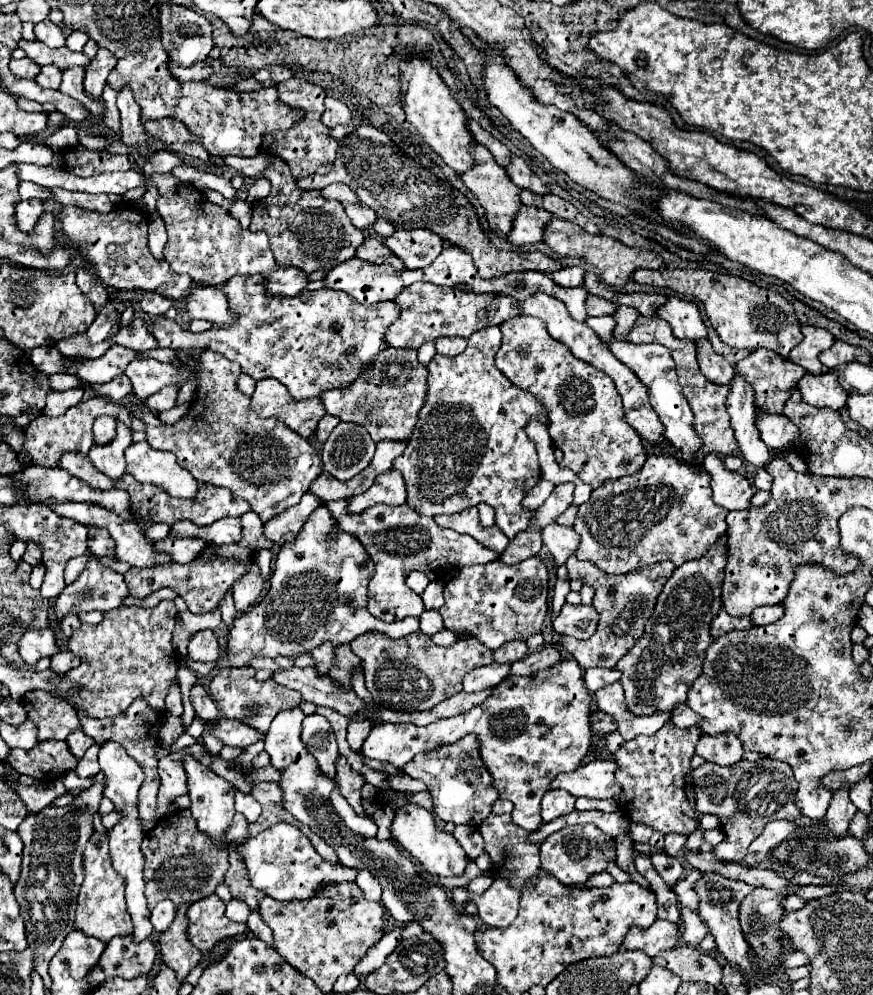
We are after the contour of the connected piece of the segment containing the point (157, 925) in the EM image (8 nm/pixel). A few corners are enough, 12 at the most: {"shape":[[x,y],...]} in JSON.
{"shape":[[164,899],[152,909],[150,921],[158,933],[176,917],[176,905]]}

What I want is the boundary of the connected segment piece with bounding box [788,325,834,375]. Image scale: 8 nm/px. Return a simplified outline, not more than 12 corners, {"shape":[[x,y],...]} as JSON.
{"shape":[[802,325],[804,339],[788,361],[820,375],[818,353],[830,349],[834,337],[826,329]]}

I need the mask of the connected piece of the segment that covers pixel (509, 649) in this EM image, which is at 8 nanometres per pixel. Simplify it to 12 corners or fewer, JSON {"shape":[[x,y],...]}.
{"shape":[[510,641],[496,649],[498,663],[514,663],[528,653],[526,641]]}

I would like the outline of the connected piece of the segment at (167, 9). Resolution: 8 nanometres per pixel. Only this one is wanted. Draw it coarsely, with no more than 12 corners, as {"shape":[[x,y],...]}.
{"shape":[[160,7],[160,39],[176,65],[212,49],[210,21],[184,7]]}

